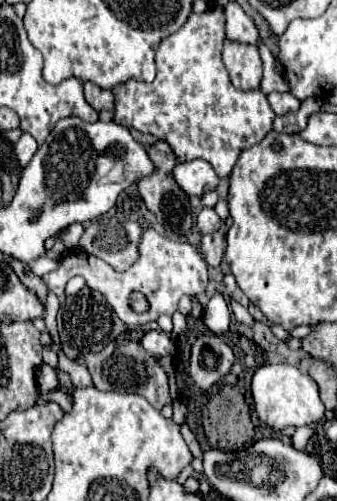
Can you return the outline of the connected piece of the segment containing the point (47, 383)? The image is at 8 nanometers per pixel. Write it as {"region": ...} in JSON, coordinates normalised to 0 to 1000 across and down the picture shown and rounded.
{"region":[[[125,727],[107,743],[110,766],[119,782],[166,776],[175,768],[169,739],[145,729]]]}

